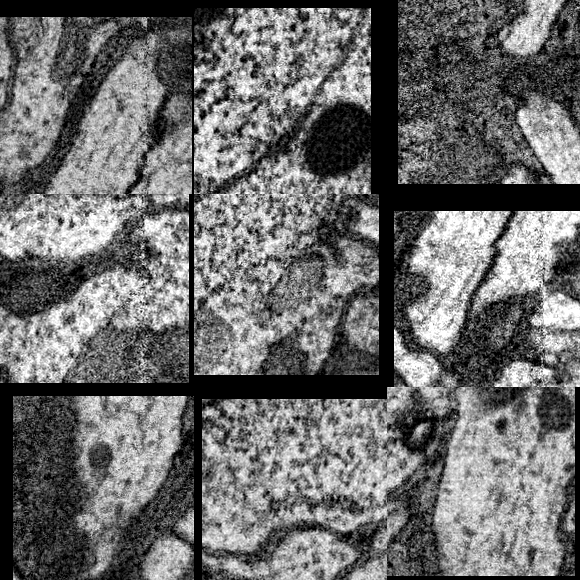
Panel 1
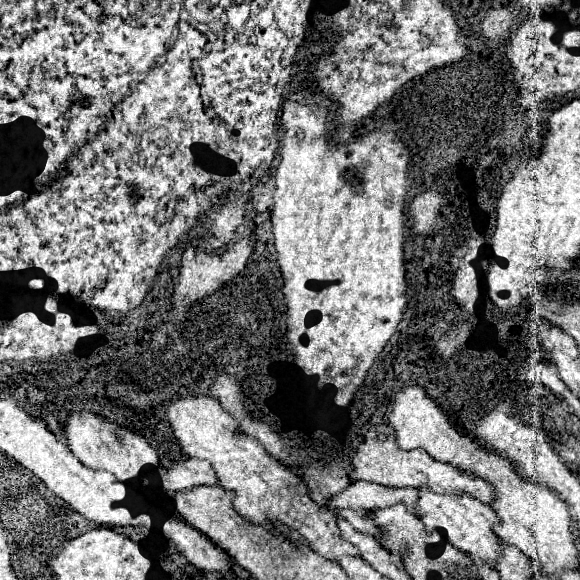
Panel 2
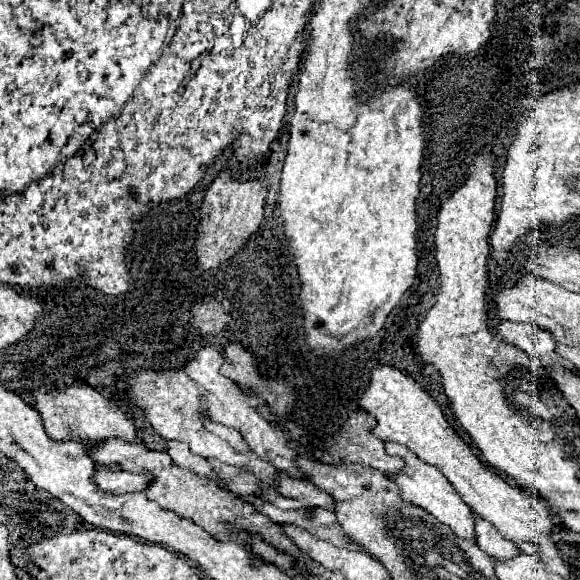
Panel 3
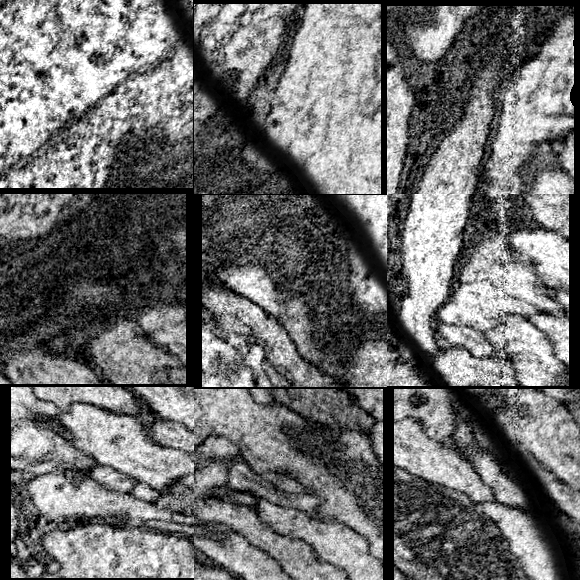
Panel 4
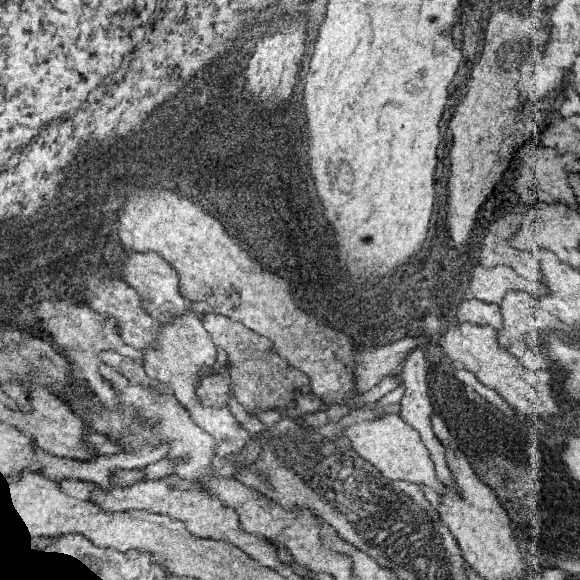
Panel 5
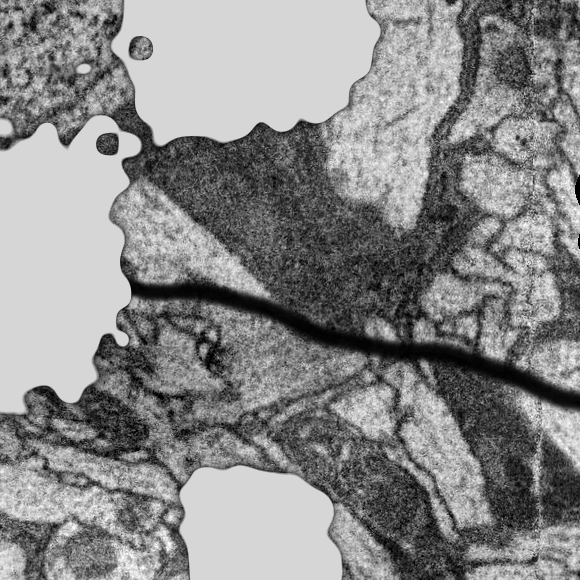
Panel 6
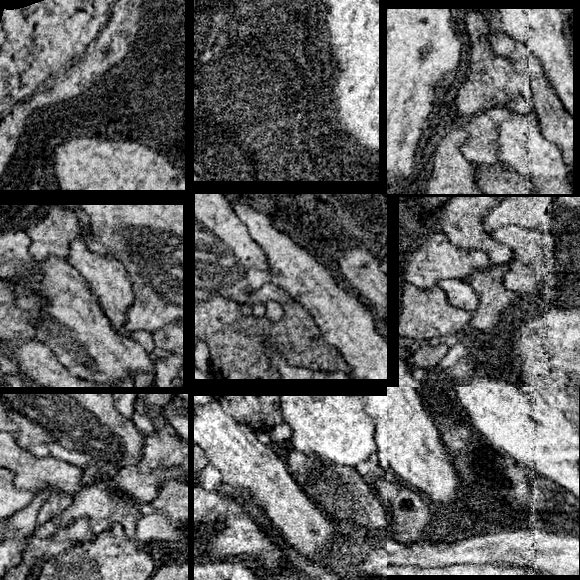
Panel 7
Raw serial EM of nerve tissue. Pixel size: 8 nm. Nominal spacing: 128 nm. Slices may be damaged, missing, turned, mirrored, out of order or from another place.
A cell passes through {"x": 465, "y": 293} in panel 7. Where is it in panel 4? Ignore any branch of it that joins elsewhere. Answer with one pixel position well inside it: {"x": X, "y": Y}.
{"x": 477, "y": 343}

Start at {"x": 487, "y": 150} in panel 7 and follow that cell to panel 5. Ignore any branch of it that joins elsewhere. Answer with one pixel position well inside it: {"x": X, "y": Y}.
{"x": 569, "y": 136}

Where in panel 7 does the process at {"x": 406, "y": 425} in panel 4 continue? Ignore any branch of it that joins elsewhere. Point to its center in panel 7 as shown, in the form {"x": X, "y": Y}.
{"x": 327, "y": 423}

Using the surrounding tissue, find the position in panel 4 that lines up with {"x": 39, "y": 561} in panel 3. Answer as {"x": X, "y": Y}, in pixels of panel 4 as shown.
{"x": 58, "y": 553}

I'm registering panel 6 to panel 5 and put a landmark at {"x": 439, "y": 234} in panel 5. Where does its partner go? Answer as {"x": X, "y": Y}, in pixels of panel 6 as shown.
{"x": 435, "y": 250}

